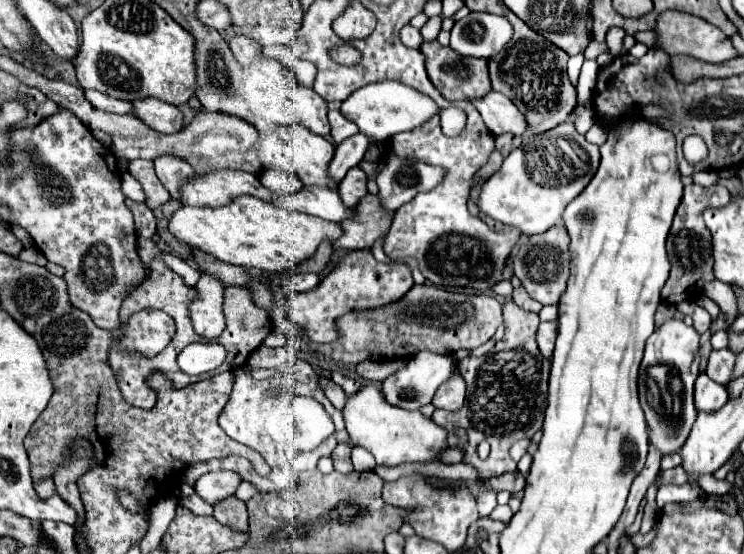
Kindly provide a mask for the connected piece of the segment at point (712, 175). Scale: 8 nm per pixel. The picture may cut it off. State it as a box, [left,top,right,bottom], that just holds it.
[691,170,719,186]

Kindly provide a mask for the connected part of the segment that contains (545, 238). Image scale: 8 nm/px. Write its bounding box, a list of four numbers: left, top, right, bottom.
[513,226,569,304]

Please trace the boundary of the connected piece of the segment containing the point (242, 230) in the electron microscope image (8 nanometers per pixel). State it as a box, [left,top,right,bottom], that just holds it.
[167,196,341,272]

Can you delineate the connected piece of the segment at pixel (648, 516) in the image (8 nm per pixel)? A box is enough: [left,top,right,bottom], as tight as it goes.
[641,484,659,534]

